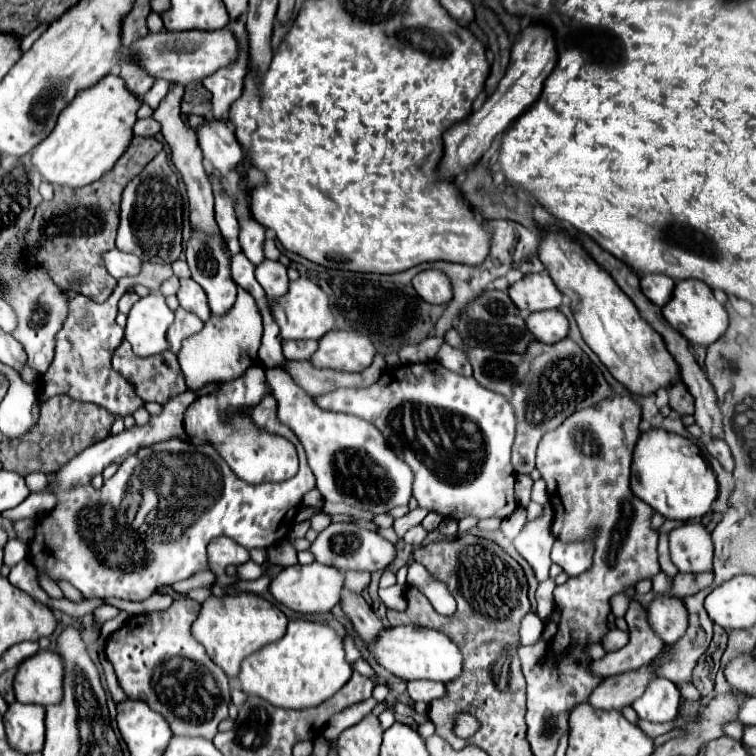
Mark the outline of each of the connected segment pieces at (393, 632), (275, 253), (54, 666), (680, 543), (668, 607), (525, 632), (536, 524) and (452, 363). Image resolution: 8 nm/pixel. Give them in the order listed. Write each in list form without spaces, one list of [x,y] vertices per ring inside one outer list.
[[[405,625],[405,627],[391,627],[381,635],[377,647],[373,647],[373,655],[381,667],[391,671],[395,677],[405,681],[429,679],[449,683],[461,677],[463,671],[463,655],[461,649],[441,631],[419,627],[419,625]]]
[[[269,231],[269,235],[267,235],[267,239],[265,239],[265,255],[267,255],[267,259],[271,259],[271,261],[279,261],[279,257],[281,257],[281,251],[277,249],[277,245],[275,245],[275,235]]]
[[[39,651],[25,659],[17,669],[13,683],[15,697],[21,703],[35,705],[57,705],[63,699],[63,659],[59,653]]]
[[[685,523],[669,533],[671,561],[681,573],[711,571],[713,543],[709,531],[701,523]]]
[[[653,599],[647,607],[647,621],[665,645],[673,645],[687,629],[687,609],[681,599]]]
[[[531,611],[521,623],[521,643],[535,645],[543,633],[543,621]]]
[[[547,505],[545,513],[537,521],[527,523],[521,535],[513,541],[515,549],[531,565],[537,581],[549,579],[549,567],[551,567],[549,551],[555,541],[551,533],[551,521],[553,521],[553,513],[551,513],[551,505]]]
[[[447,343],[441,345],[441,349],[439,349],[439,353],[437,353],[437,361],[439,361],[445,369],[455,371],[455,373],[459,373],[459,375],[463,375],[463,377],[471,377],[471,375],[473,375],[473,373],[471,373],[471,367],[469,367],[469,361],[465,359],[463,351],[461,351],[461,349],[455,349],[455,347],[447,345]]]

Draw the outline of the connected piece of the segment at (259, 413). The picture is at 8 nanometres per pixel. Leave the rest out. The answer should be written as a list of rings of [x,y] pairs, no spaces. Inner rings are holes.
[[[267,395],[259,405],[247,409],[247,415],[249,419],[253,421],[255,427],[263,429],[263,431],[269,431],[269,433],[277,433],[277,435],[283,435],[287,441],[291,441],[299,453],[299,471],[295,477],[287,479],[287,481],[281,481],[281,483],[266,483],[259,485],[248,484],[245,481],[240,480],[236,475],[231,473],[231,467],[225,463],[225,459],[219,455],[217,449],[213,449],[211,445],[189,445],[189,443],[181,443],[181,441],[165,441],[165,443],[159,443],[159,445],[153,445],[153,447],[147,447],[147,449],[141,449],[139,453],[135,453],[133,457],[127,457],[119,471],[107,479],[103,483],[101,489],[95,489],[93,485],[77,485],[77,487],[71,487],[71,489],[59,489],[57,483],[49,483],[47,491],[55,495],[57,503],[55,507],[45,515],[41,517],[41,523],[35,527],[35,537],[31,539],[29,543],[29,561],[33,563],[33,567],[37,569],[37,575],[41,577],[43,573],[47,573],[55,583],[59,581],[69,581],[73,587],[77,587],[85,597],[117,597],[117,599],[129,599],[129,601],[145,601],[147,597],[151,597],[159,587],[165,587],[165,585],[173,585],[177,581],[183,581],[183,579],[189,579],[193,577],[195,573],[199,571],[207,571],[209,569],[209,559],[207,559],[207,545],[217,539],[217,537],[229,537],[233,539],[235,543],[239,543],[241,547],[245,547],[247,551],[253,551],[253,549],[267,549],[271,547],[275,541],[277,541],[277,531],[279,531],[279,525],[283,521],[283,517],[287,515],[287,511],[291,511],[291,519],[295,517],[297,513],[297,507],[301,503],[301,497],[311,491],[315,487],[315,477],[313,477],[313,471],[309,471],[309,465],[307,465],[307,459],[305,459],[305,451],[299,443],[299,439],[287,429],[287,427],[281,427],[281,423],[277,423],[277,401],[273,399],[273,395]],[[129,489],[129,505],[123,505],[121,507],[121,501],[123,501],[123,495],[127,493]]]

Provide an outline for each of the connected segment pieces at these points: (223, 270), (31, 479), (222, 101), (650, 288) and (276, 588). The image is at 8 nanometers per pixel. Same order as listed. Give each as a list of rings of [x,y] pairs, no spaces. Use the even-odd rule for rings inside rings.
[[[193,231],[187,243],[187,263],[191,277],[209,297],[211,315],[225,315],[235,303],[235,283],[231,281],[229,255],[221,251],[221,243],[217,243],[217,239],[205,239],[205,235]]]
[[[37,471],[37,473],[29,473],[29,477],[25,477],[25,481],[27,481],[27,487],[33,493],[39,493],[39,491],[43,491],[47,487],[45,483],[49,483],[49,475],[43,473],[43,471]]]
[[[239,17],[235,21],[229,21],[227,25],[231,29],[231,33],[237,39],[239,51],[237,51],[237,59],[215,71],[213,75],[209,75],[207,79],[203,79],[205,89],[209,89],[213,93],[213,115],[225,117],[231,103],[237,101],[241,97],[243,91],[243,79],[249,73],[249,39],[247,39],[247,27],[245,27],[245,17]]]
[[[649,273],[641,277],[641,291],[645,291],[645,297],[657,303],[659,307],[663,307],[671,299],[673,287],[675,287],[675,281],[661,273]]]
[[[309,563],[309,565],[293,565],[285,567],[277,577],[273,577],[269,591],[273,597],[299,613],[329,613],[339,601],[341,601],[341,589],[345,585],[345,577],[339,569],[331,565],[321,565],[321,563]]]

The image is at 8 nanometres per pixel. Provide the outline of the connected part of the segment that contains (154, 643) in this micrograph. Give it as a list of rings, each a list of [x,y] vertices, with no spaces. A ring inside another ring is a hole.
[[[191,599],[173,601],[173,605],[165,611],[133,615],[119,627],[115,633],[109,635],[105,641],[105,655],[115,667],[117,679],[127,693],[129,699],[145,701],[153,711],[161,713],[169,723],[173,735],[187,735],[187,737],[205,737],[213,739],[217,733],[217,725],[227,717],[227,705],[231,703],[229,695],[229,679],[225,673],[209,659],[205,647],[197,643],[191,635],[191,623],[199,615],[199,603]]]

